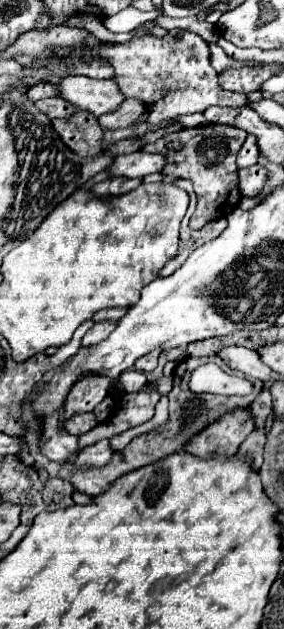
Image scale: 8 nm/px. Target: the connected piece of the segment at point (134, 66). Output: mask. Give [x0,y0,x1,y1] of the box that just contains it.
[98,29,248,125]

